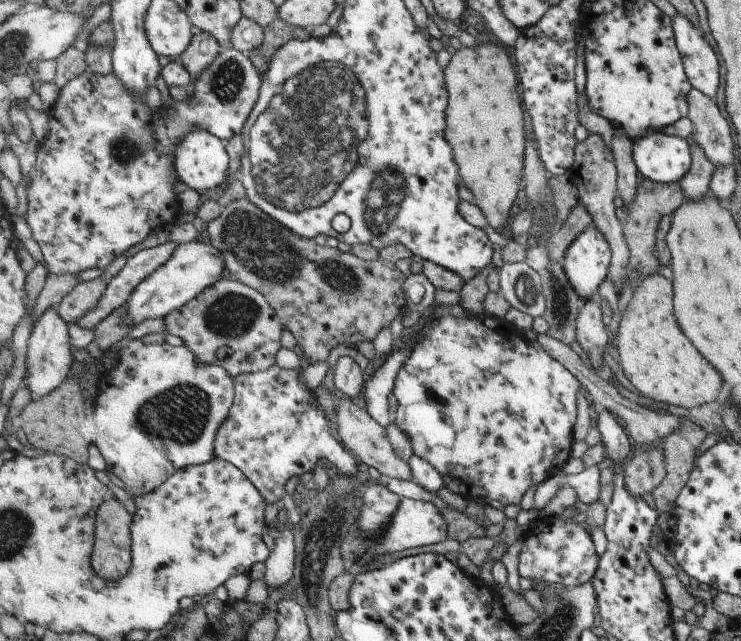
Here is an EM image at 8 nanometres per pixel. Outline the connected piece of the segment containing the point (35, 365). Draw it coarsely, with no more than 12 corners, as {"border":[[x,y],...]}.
{"border":[[59,304],[36,322],[26,388],[51,394],[74,364]]}

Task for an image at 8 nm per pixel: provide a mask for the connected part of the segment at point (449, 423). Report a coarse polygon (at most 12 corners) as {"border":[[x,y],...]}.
{"border":[[445,315],[395,424],[466,500],[560,474],[581,381],[522,329]]}

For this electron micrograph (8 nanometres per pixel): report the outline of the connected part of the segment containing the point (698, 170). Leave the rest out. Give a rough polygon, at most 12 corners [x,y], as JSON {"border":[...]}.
{"border":[[691,138],[691,162],[678,183],[685,200],[708,192],[715,166]]}

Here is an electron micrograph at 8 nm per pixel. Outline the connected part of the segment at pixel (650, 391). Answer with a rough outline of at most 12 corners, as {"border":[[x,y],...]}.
{"border":[[643,277],[622,310],[618,364],[646,398],[713,402],[719,374],[683,338],[671,282]]}

